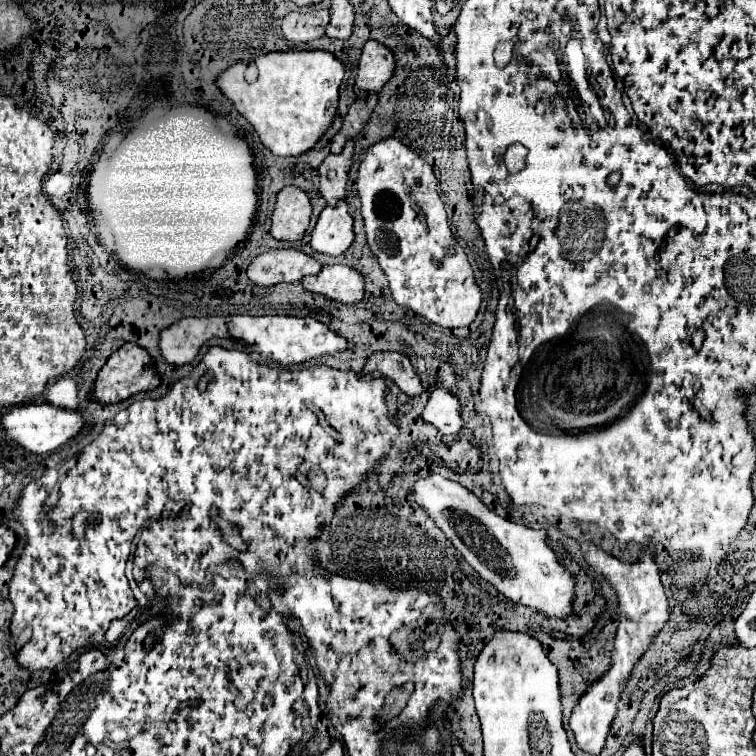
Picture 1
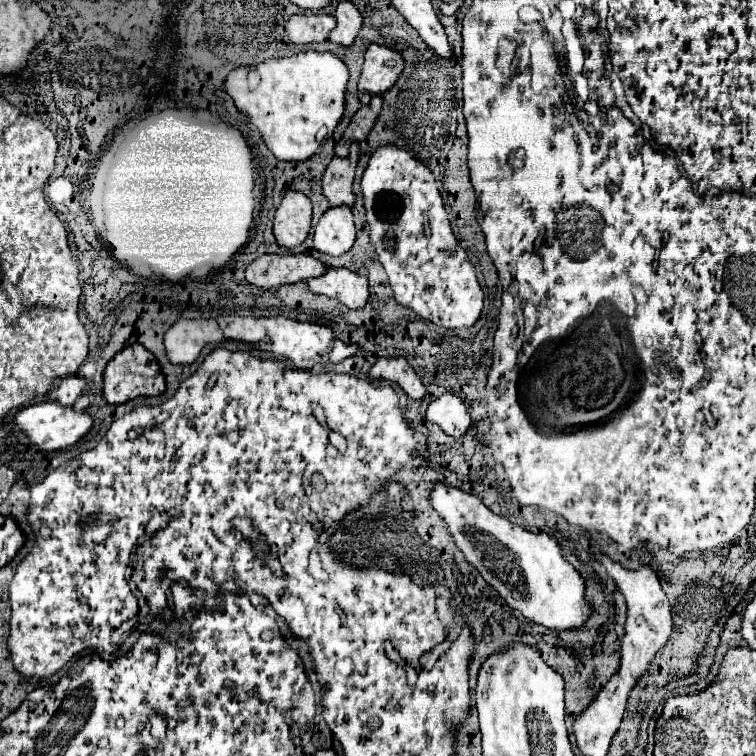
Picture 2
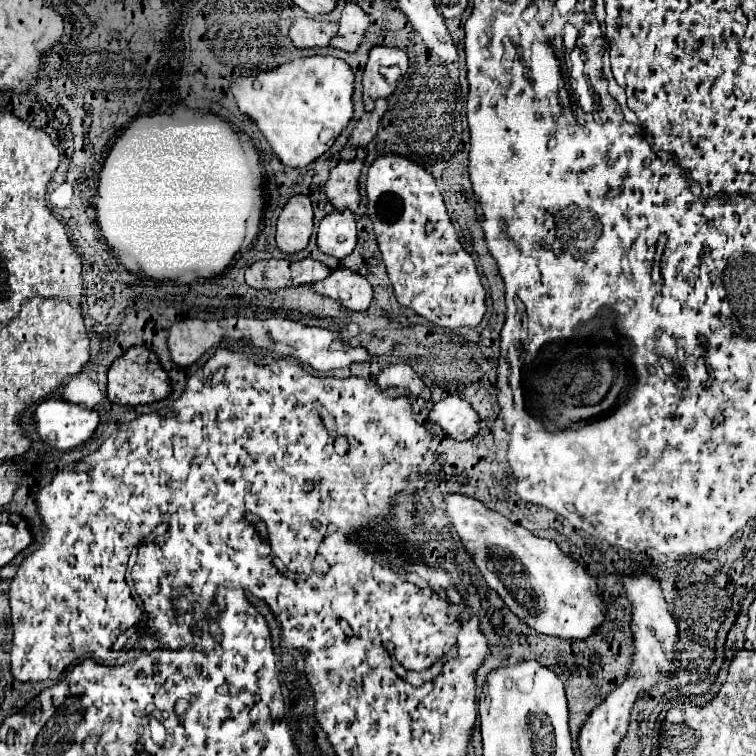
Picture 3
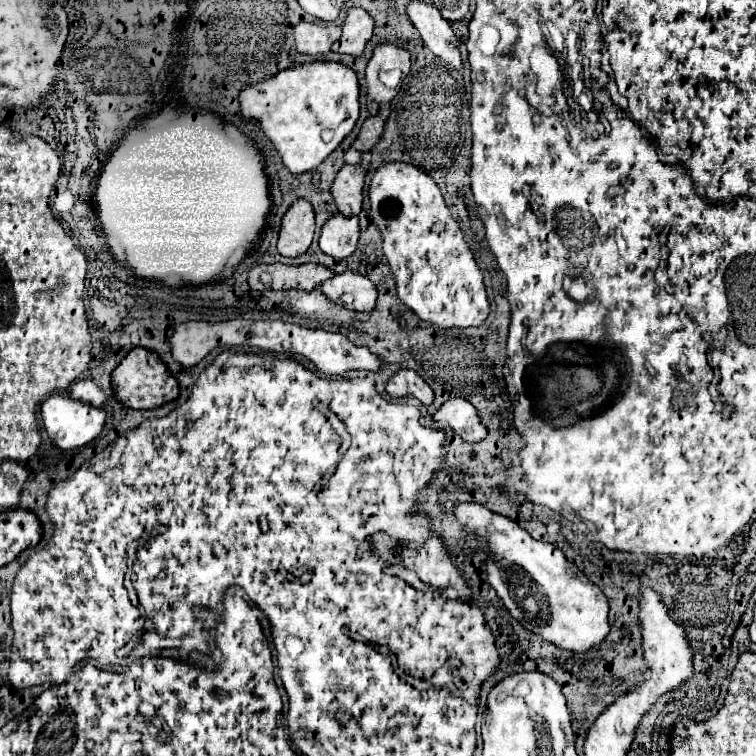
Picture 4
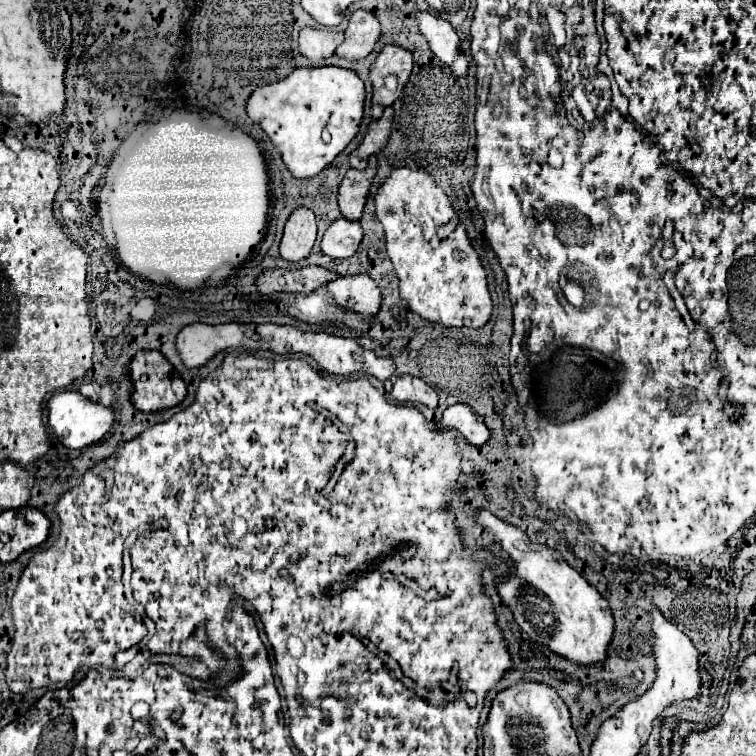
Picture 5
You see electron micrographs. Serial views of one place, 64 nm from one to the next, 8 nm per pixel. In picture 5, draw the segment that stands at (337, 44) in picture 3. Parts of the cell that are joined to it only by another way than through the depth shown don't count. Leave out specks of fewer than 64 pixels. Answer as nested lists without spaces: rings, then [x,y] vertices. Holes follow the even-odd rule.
[[[356,10],[350,16],[350,24],[346,28],[346,40],[340,48],[336,48],[336,54],[348,60],[366,58],[374,50],[378,38],[380,38],[378,18],[366,10]]]

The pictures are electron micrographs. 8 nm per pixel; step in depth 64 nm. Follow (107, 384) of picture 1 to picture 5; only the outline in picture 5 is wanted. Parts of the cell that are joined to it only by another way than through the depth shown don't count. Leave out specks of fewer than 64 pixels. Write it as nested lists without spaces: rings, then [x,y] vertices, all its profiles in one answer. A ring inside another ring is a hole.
[[[158,350],[138,352],[130,362],[130,372],[132,372],[132,384],[134,384],[132,404],[136,406],[136,410],[158,412],[158,410],[166,410],[166,408],[174,408],[186,398],[184,380],[176,372],[176,368]]]

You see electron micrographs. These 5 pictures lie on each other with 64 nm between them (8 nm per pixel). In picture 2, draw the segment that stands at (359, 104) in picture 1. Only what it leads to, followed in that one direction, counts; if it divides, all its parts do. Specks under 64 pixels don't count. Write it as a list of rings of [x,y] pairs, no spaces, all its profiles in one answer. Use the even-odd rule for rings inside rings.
[[[374,96],[372,102],[370,102],[370,106],[362,106],[362,108],[356,112],[352,124],[350,124],[350,126],[346,128],[346,132],[344,132],[344,138],[342,138],[342,140],[336,144],[336,148],[334,148],[336,156],[346,158],[352,142],[362,142],[362,140],[368,138],[368,134],[370,134],[374,122],[376,122],[380,110],[382,110],[382,98],[380,98],[380,96]]]

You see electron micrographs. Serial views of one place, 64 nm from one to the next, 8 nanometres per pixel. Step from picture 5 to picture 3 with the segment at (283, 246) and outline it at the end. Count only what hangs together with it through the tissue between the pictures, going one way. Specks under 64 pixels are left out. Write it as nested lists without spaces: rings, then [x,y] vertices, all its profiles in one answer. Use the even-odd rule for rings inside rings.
[[[292,196],[282,208],[276,224],[276,246],[284,254],[296,254],[310,242],[314,228],[312,202],[308,196]]]

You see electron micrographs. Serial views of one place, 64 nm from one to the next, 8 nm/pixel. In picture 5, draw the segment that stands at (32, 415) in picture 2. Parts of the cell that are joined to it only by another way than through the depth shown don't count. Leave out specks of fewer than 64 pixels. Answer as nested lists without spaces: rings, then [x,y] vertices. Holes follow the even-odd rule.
[[[66,390],[60,394],[54,394],[48,402],[48,420],[50,428],[54,430],[56,438],[66,446],[66,448],[86,448],[90,444],[100,442],[112,428],[114,424],[114,412],[98,402],[88,400],[82,396],[78,390]]]

